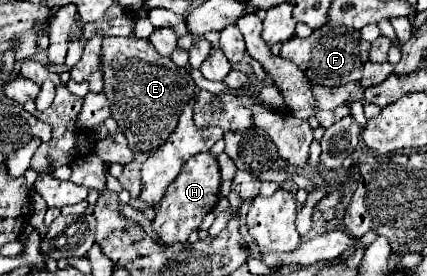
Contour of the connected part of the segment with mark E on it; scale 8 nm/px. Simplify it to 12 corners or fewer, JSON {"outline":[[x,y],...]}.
{"outline":[[148,39],[102,41],[104,95],[134,153],[118,181],[176,129],[196,85]]}

